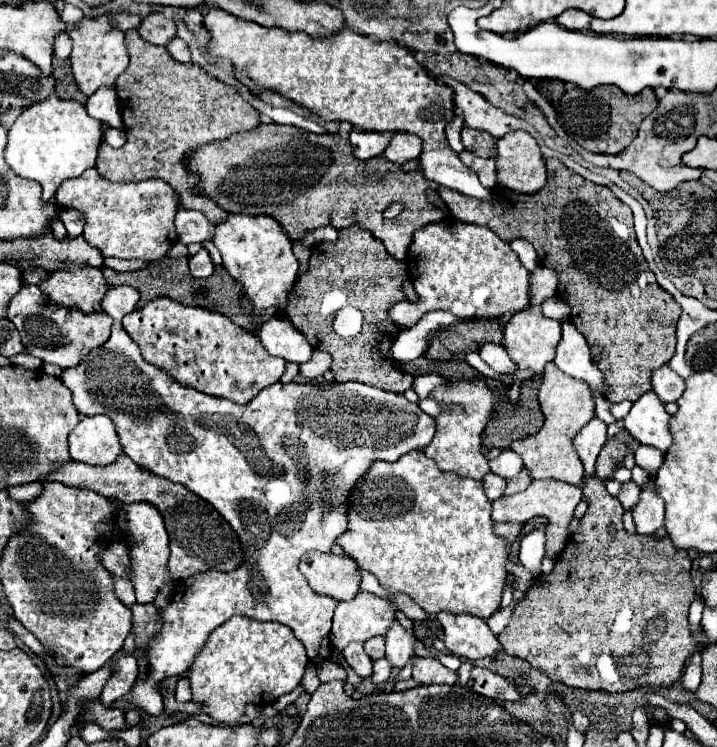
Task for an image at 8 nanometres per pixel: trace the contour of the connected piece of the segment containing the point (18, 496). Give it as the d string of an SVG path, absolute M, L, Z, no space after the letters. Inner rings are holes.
M34 481L34 483L24 483L24 485L14 485L14 487L8 487L8 493L14 501L30 503L42 493L42 483Z

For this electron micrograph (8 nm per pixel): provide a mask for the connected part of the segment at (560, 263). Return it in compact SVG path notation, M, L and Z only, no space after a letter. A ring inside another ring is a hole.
M548 159L546 169L546 187L534 195L518 195L502 187L494 187L492 203L464 197L462 193L456 193L446 187L438 187L438 195L456 219L488 227L504 241L526 239L534 245L540 265L550 267L558 275L556 297L570 305L570 321L576 325L576 329L586 337L590 345L592 361L604 375L604 397L612 403L620 403L624 399L634 403L640 395L652 389L650 371L666 365L672 359L676 347L676 321L682 309L674 301L674 297L670 297L670 293L660 289L660 285L656 283L654 273L650 271L642 255L642 249L636 241L632 211L620 199L616 199L608 187L584 179L558 159Z

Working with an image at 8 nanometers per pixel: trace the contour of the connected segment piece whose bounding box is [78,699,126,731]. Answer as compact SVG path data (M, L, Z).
M92 701L92 705L88 705L88 713L84 713L84 721L80 721L78 727L82 727L86 721L94 721L98 723L102 729L112 731L112 729L124 729L124 713L120 709L108 709L104 705L100 705L100 701Z

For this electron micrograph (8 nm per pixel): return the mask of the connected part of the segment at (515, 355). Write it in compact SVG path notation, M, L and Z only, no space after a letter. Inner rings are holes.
M532 305L528 311L514 313L512 319L504 325L504 343L502 343L502 347L508 351L510 359L516 363L516 371L510 373L510 375L504 375L504 379L512 379L522 369L530 369L536 375L542 375L544 367L550 361L554 361L556 345L560 343L560 337L562 337L560 321L544 317L538 305Z

